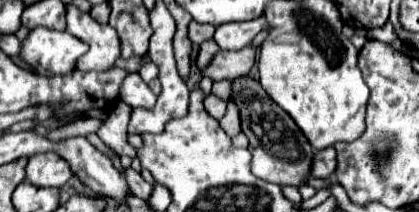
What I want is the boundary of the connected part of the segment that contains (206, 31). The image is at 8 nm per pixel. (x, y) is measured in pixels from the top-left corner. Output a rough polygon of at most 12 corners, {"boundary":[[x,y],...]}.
{"boundary":[[192,20],[188,36],[194,45],[212,39],[215,27]]}

